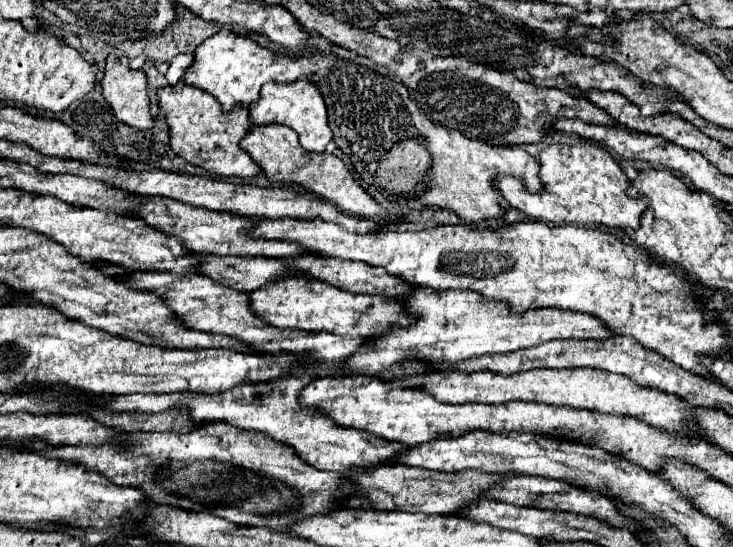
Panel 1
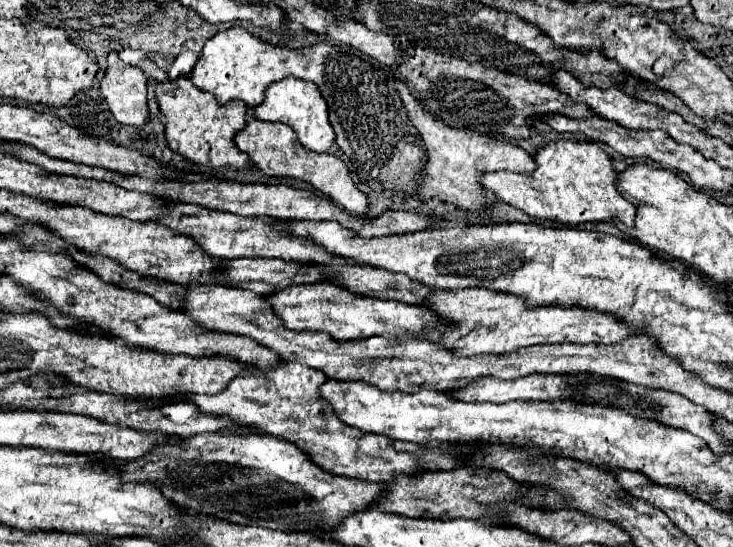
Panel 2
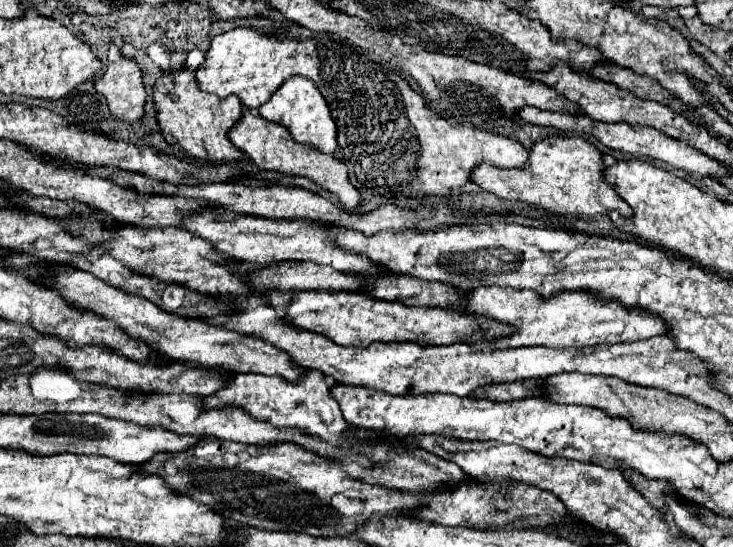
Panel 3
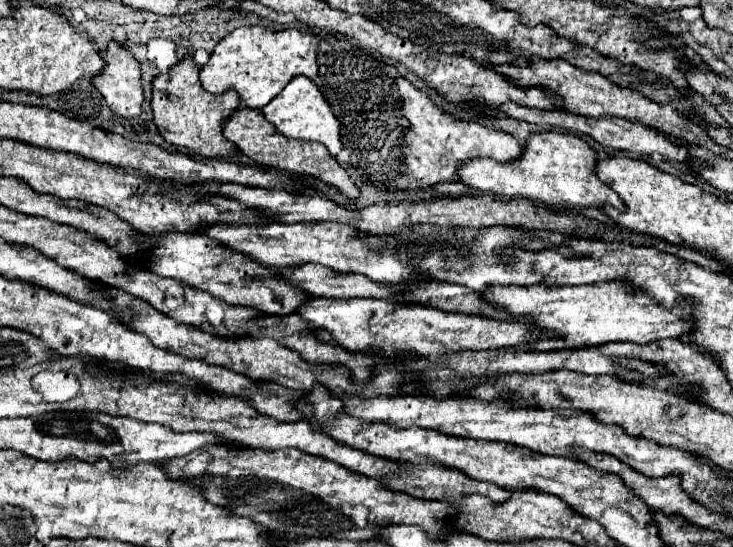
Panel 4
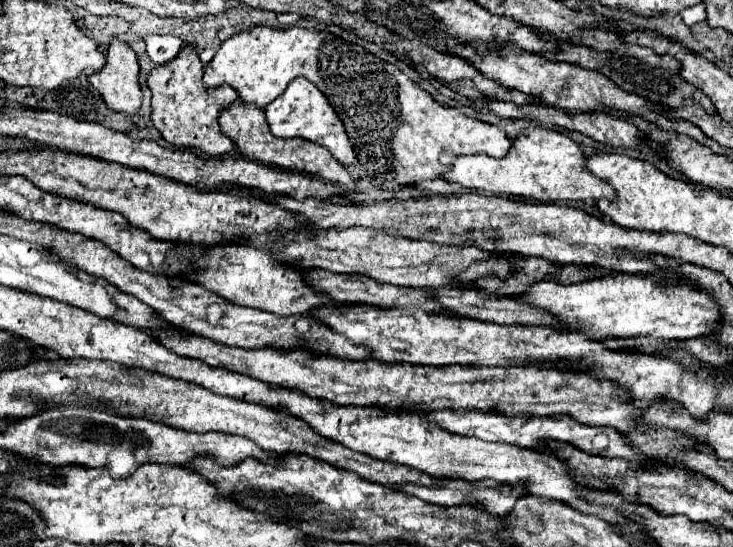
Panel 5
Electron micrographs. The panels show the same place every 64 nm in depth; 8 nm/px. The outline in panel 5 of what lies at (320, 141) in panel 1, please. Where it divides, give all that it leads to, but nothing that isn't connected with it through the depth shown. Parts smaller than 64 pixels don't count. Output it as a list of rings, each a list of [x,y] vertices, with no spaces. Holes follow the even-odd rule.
[[[304,78],[292,80],[288,84],[288,88],[264,110],[266,110],[266,120],[270,126],[270,132],[274,136],[280,136],[280,138],[298,136],[298,138],[304,138],[304,140],[310,140],[310,142],[316,142],[316,144],[328,148],[330,154],[342,164],[348,164],[348,166],[360,164],[358,154],[354,152],[354,146],[346,136],[342,120],[338,118],[338,114],[334,112],[334,108],[326,100],[326,96],[312,82],[308,82]]]

